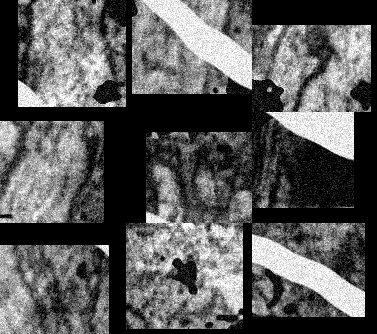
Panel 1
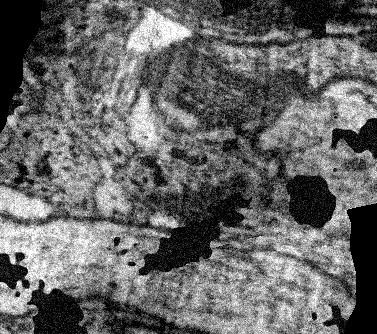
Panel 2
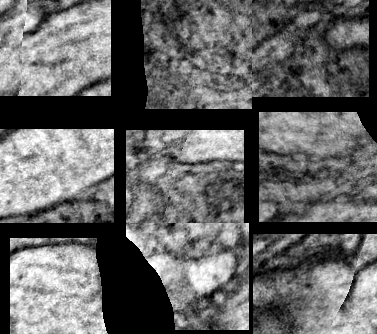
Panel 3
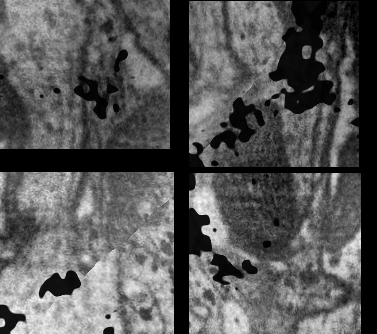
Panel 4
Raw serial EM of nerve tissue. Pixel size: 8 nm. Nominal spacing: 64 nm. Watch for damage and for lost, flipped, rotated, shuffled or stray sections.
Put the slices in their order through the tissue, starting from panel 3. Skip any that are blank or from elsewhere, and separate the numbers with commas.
3, 1, 2, 4

